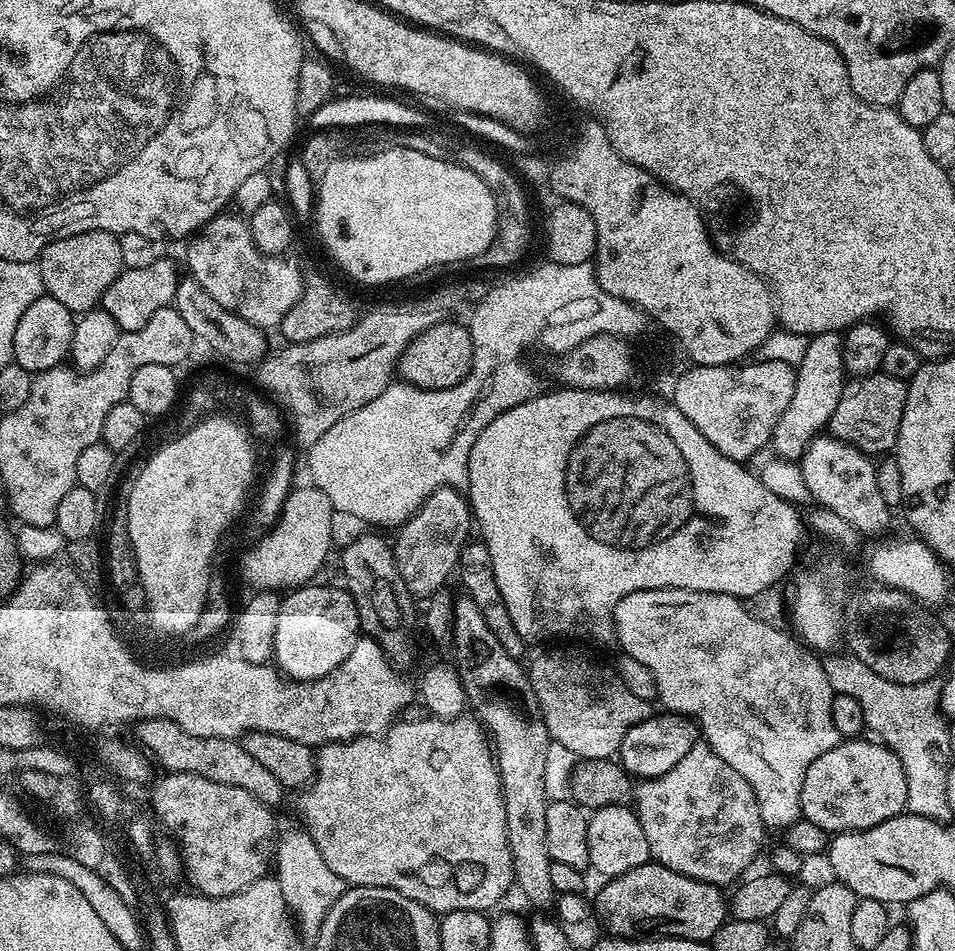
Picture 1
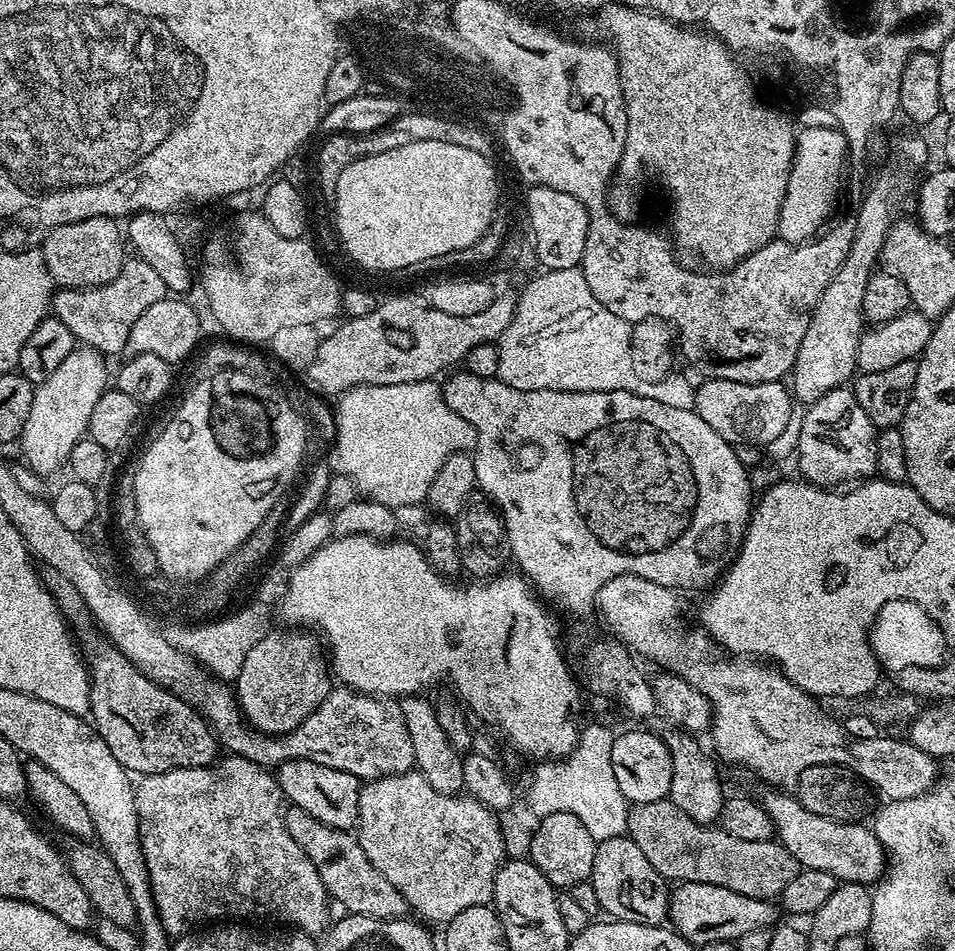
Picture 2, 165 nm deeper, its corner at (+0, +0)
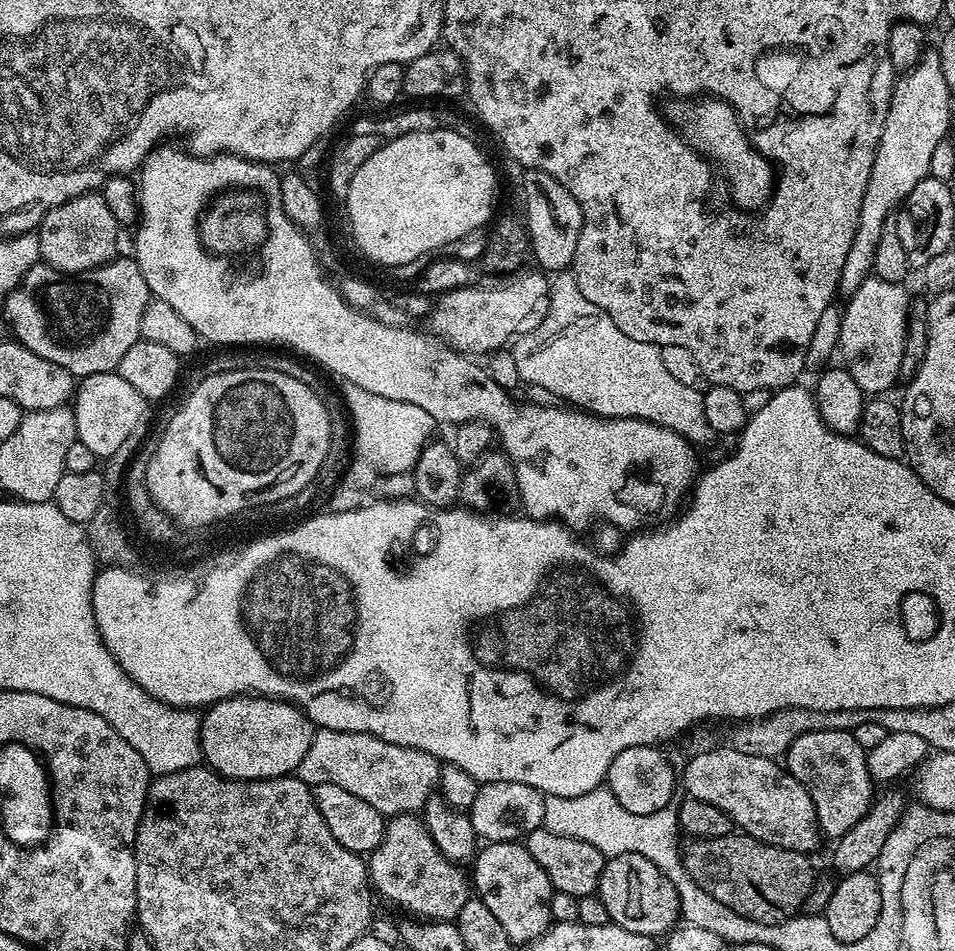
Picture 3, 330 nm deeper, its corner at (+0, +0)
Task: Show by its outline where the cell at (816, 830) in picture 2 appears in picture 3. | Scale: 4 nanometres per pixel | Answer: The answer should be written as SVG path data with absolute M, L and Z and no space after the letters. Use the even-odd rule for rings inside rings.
M730 746L692 756L682 768L682 788L688 796L718 806L743 835L786 850L812 854L816 848L816 807L810 794L776 760L742 754Z

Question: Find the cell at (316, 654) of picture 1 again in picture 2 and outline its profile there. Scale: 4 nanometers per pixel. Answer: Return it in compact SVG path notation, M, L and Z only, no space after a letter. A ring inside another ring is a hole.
M272 630L246 654L241 672L234 681L234 691L245 721L257 732L283 736L285 732L294 731L310 714L314 714L314 710L318 710L318 706L332 691L334 684L330 679L329 661L322 651L321 641L312 636L279 636L276 630Z

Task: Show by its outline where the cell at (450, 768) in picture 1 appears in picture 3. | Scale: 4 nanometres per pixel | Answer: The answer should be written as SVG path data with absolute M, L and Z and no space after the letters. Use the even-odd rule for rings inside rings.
M419 815L391 817L384 826L383 842L366 863L371 887L413 917L452 922L470 899L470 880L465 869L441 854Z

